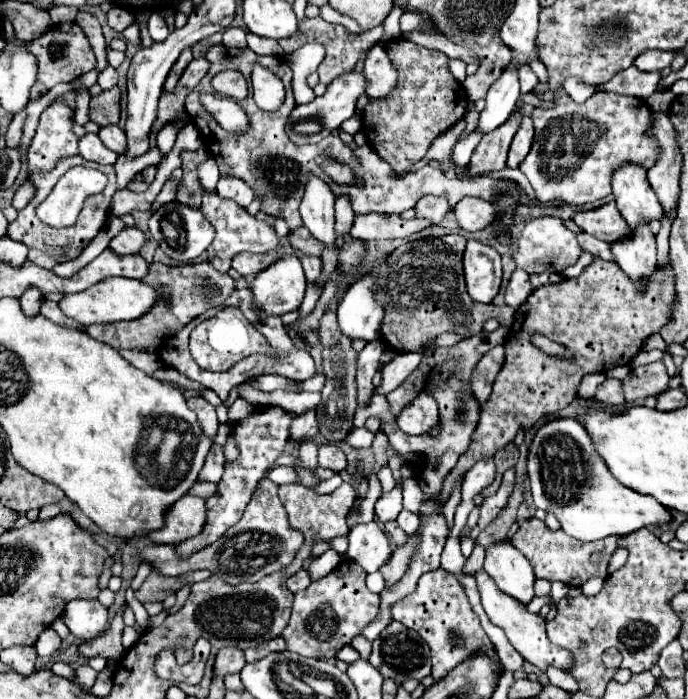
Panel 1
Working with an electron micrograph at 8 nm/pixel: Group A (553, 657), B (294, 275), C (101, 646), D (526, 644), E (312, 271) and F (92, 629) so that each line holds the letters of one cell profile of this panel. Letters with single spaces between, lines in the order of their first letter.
A D
B
C
E
F

